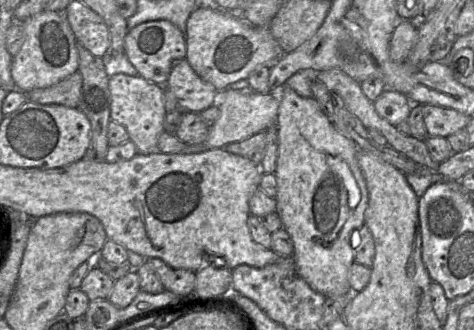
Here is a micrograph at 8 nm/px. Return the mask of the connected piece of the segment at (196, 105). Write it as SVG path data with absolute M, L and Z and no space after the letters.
M185 59L173 66L163 87L175 95L183 111L201 113L219 100L219 92L203 81Z

